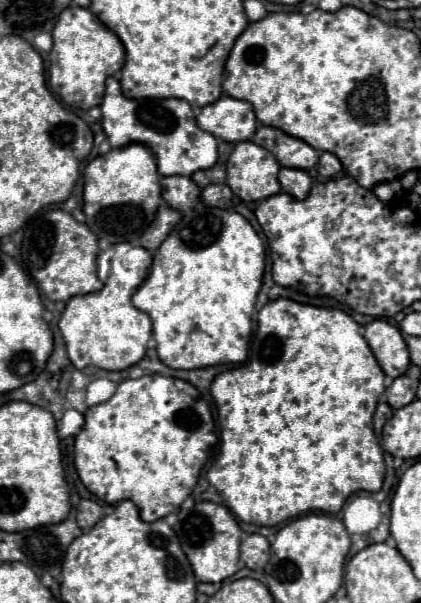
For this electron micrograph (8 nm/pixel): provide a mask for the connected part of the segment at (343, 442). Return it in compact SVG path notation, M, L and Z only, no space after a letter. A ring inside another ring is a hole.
M276 299L266 303L258 313L258 329L250 343L250 357L244 365L232 371L220 373L210 391L218 405L218 427L220 427L220 455L214 465L208 469L208 481L212 487L218 489L222 495L224 505L244 523L274 527L288 521L290 517L302 515L306 511L322 511L322 513L338 513L344 501L354 491L380 491L386 465L384 465L384 451L378 445L378 439L372 429L372 415L378 405L378 397L386 389L386 375L380 369L376 357L372 355L368 343L360 333L361 326L352 316L340 309L322 309L312 305L300 305L290 299Z

